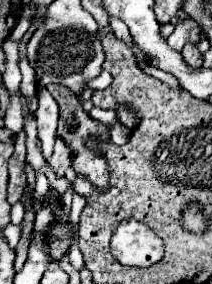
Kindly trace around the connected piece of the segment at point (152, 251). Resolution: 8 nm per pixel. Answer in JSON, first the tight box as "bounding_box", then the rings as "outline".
{"bounding_box":[111,217,165,267],"outline":[[[129,217],[115,227],[111,237],[111,253],[123,265],[149,267],[163,257],[165,247],[153,229]]]}

